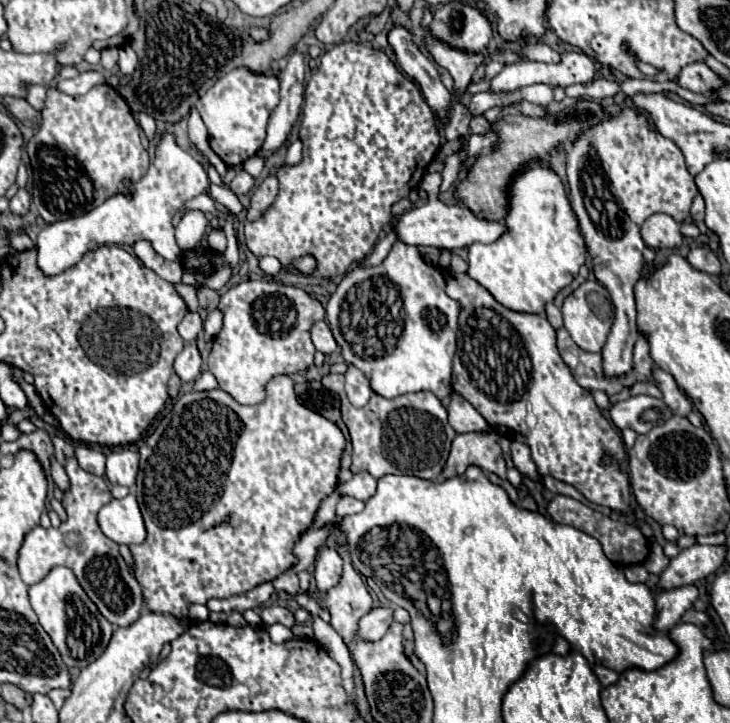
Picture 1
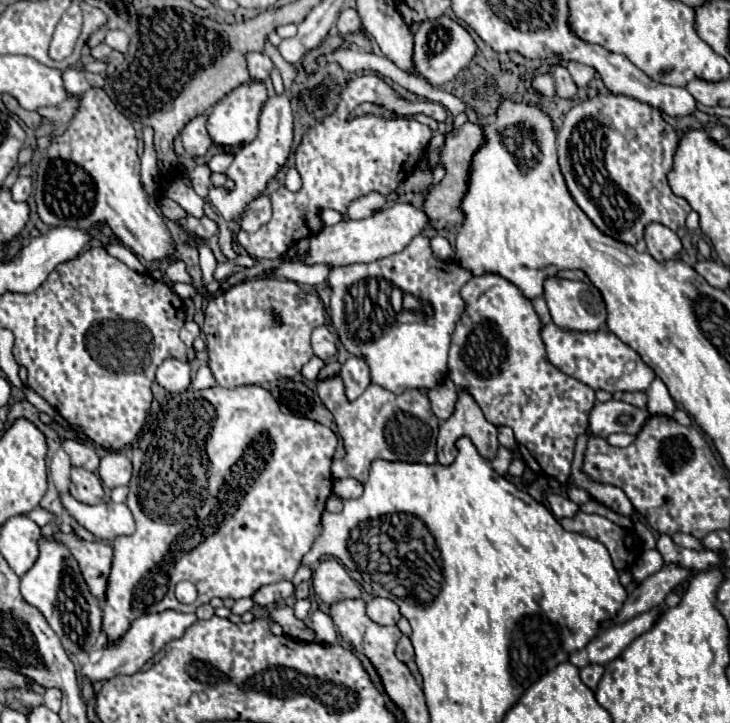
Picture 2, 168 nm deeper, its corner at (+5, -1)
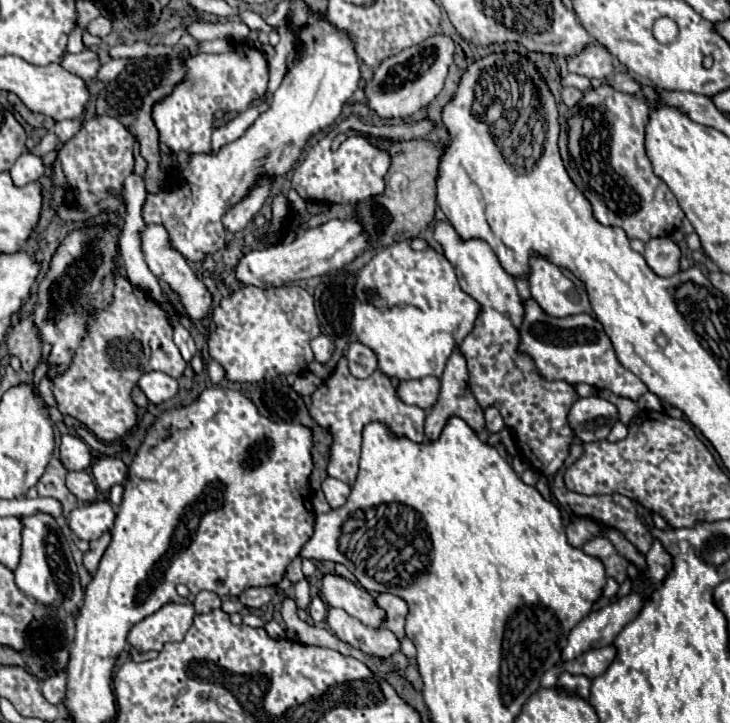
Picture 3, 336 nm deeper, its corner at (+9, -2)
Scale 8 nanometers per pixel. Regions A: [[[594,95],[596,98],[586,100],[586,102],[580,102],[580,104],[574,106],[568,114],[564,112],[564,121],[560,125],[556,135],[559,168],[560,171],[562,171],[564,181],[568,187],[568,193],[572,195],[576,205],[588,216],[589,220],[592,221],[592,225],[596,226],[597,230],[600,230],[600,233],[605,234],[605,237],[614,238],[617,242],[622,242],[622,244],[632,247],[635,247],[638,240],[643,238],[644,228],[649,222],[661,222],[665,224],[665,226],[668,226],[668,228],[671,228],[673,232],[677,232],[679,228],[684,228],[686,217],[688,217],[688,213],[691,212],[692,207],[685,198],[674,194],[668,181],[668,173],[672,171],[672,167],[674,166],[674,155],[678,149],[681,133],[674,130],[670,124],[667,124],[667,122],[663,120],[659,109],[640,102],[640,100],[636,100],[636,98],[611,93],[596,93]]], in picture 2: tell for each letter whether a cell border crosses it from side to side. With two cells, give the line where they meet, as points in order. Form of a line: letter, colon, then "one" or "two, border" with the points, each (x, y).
A: one

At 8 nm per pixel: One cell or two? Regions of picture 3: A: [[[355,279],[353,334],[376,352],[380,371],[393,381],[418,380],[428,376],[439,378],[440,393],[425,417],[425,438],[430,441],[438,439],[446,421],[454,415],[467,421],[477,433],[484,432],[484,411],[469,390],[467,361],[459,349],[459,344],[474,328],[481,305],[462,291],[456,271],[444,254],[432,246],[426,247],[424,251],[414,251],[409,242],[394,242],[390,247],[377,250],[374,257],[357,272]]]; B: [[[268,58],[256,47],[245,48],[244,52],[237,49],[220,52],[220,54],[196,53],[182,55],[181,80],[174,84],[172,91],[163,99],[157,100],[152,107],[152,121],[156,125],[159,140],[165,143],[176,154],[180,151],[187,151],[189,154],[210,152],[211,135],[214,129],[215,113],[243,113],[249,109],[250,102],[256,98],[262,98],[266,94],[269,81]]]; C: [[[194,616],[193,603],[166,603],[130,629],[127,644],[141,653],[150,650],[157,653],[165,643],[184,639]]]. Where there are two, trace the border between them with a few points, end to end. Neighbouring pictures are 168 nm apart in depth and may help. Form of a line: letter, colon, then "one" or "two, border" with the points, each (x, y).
A: two, border (458, 346), (451, 351), (439, 378)
B: one
C: one

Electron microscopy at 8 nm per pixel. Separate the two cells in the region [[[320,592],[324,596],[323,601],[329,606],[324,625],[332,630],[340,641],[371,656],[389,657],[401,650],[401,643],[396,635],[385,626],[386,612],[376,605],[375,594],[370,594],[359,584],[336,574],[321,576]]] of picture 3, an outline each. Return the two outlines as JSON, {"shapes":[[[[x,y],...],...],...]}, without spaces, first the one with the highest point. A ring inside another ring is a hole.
{"shapes":[[[[322,575],[320,592],[327,606],[346,611],[368,627],[378,629],[387,622],[386,612],[376,605],[375,594],[340,575]]],[[[339,608],[327,609],[324,625],[332,630],[340,641],[367,655],[389,657],[401,650],[401,643],[386,626],[378,629],[368,627]]]]}

